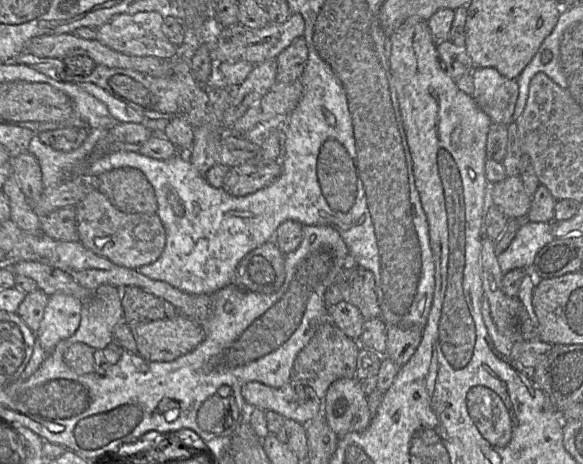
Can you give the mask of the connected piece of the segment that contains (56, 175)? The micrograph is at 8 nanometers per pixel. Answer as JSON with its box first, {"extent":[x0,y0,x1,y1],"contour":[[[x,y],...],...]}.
{"extent":[28,129,108,190],"contour":[[[90,129],[83,144],[70,152],[57,151],[43,144],[35,135],[28,147],[28,152],[36,157],[42,172],[44,190],[56,188],[62,182],[75,178],[75,171],[84,164],[96,143],[106,136],[108,130]]]}

